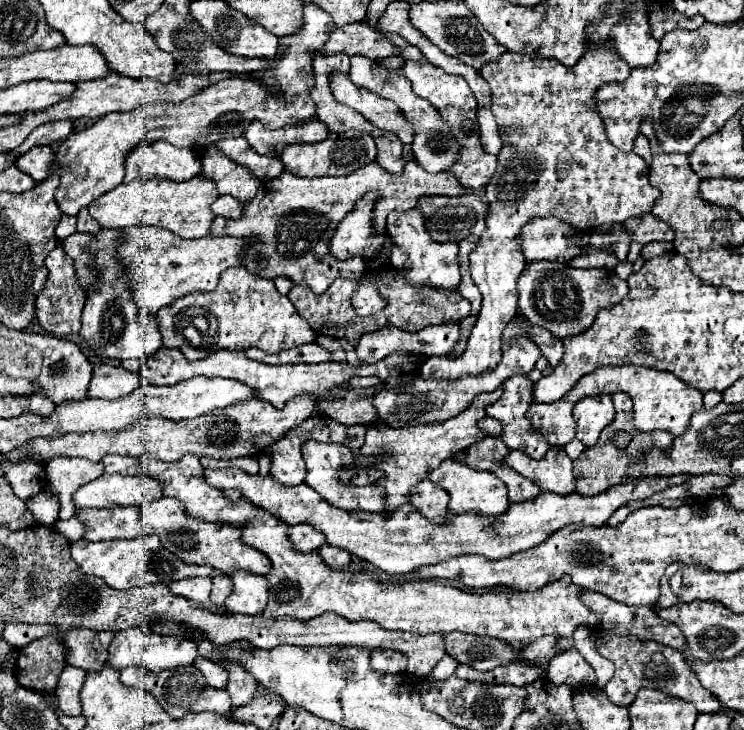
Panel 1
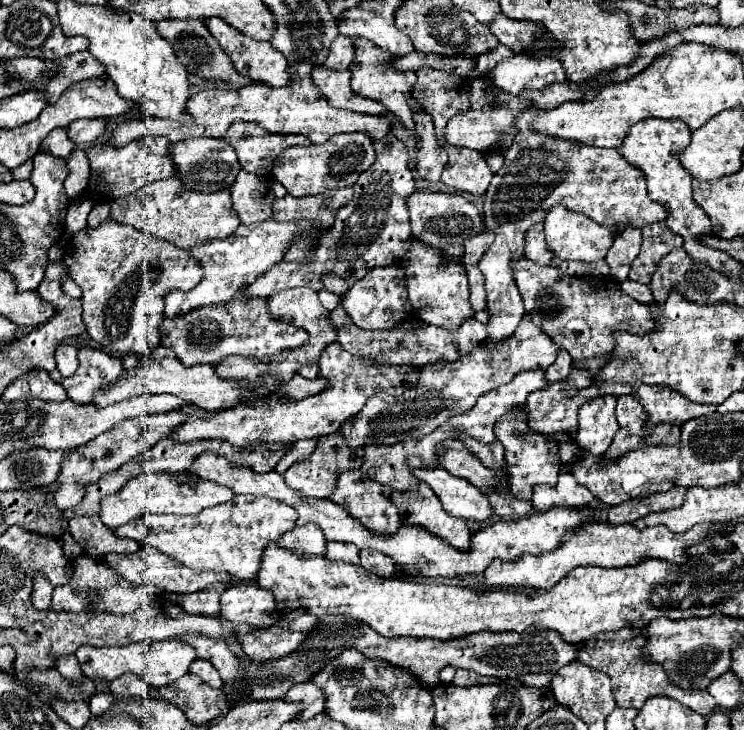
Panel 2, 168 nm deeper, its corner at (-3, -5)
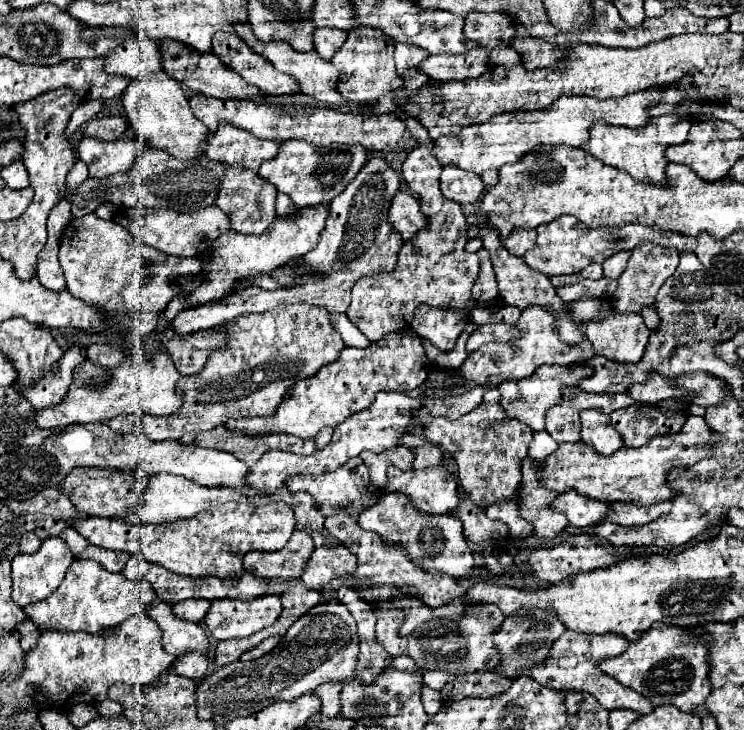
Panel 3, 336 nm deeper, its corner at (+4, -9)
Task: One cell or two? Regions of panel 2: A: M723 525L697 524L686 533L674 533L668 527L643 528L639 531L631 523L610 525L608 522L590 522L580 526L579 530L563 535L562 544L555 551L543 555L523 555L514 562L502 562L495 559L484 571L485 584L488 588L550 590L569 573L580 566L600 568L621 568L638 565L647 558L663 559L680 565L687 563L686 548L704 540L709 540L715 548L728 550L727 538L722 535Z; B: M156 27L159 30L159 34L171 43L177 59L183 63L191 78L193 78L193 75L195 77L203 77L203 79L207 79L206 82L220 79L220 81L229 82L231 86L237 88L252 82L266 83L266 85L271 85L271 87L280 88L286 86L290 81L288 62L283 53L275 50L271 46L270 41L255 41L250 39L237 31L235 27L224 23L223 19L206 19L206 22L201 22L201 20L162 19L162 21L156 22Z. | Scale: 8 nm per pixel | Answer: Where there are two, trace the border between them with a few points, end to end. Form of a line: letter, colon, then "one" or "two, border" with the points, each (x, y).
A: one
B: two, border (206, 22), (206, 28), (218, 42), (234, 70), (252, 81)

